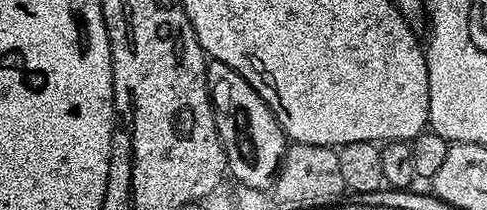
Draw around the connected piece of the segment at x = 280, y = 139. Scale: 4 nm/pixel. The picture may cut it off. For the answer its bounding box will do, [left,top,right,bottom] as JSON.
[205,61,287,192]

